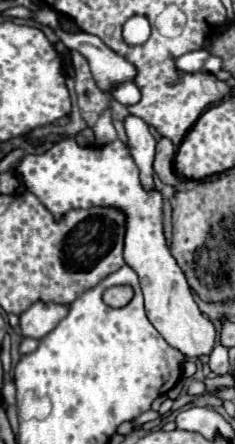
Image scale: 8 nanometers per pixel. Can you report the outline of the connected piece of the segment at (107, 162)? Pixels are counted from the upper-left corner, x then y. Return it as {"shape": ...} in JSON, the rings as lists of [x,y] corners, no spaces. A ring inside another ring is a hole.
{"shape":[[[74,138],[60,140],[42,156],[26,156],[16,168],[26,188],[40,198],[40,202],[62,218],[72,208],[114,206],[126,212],[126,244],[124,260],[138,274],[146,300],[146,314],[164,340],[180,350],[186,358],[200,358],[212,352],[216,344],[214,324],[198,310],[184,272],[172,258],[162,232],[162,196],[146,192],[140,186],[136,164],[130,148],[114,140],[106,146],[78,146]]]}

